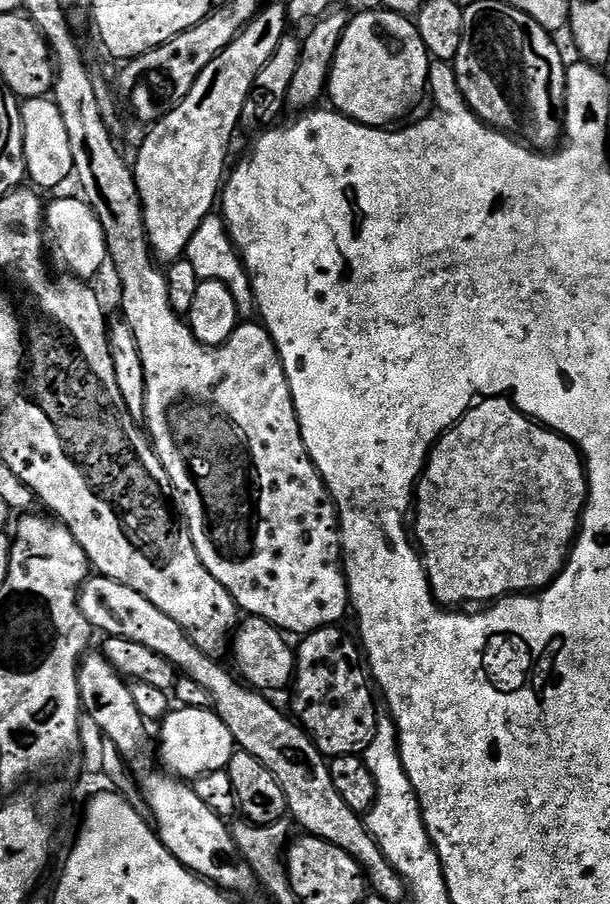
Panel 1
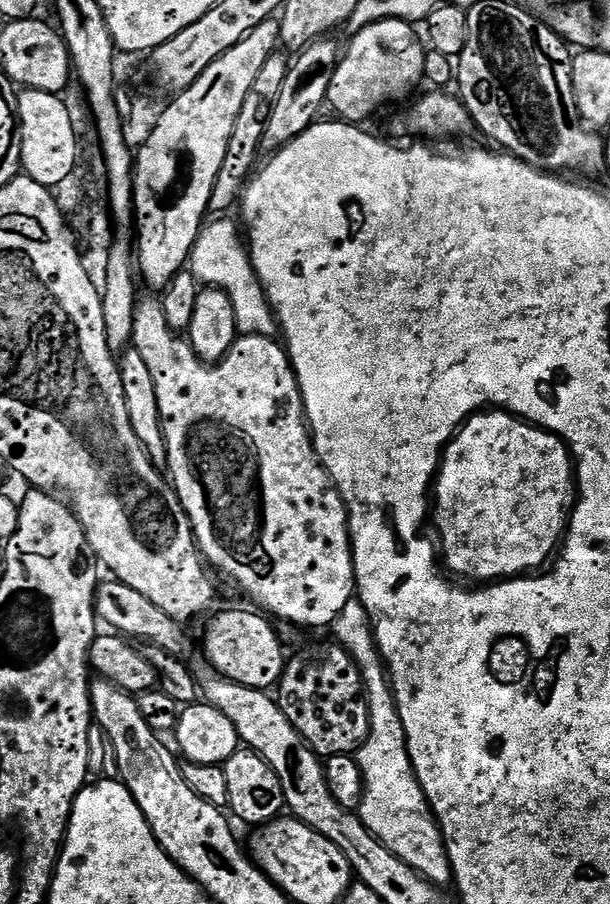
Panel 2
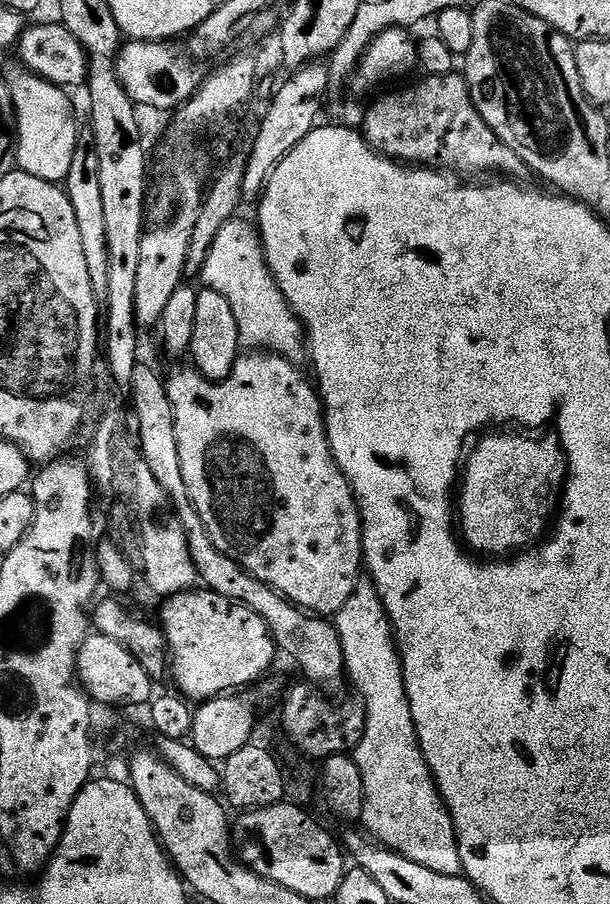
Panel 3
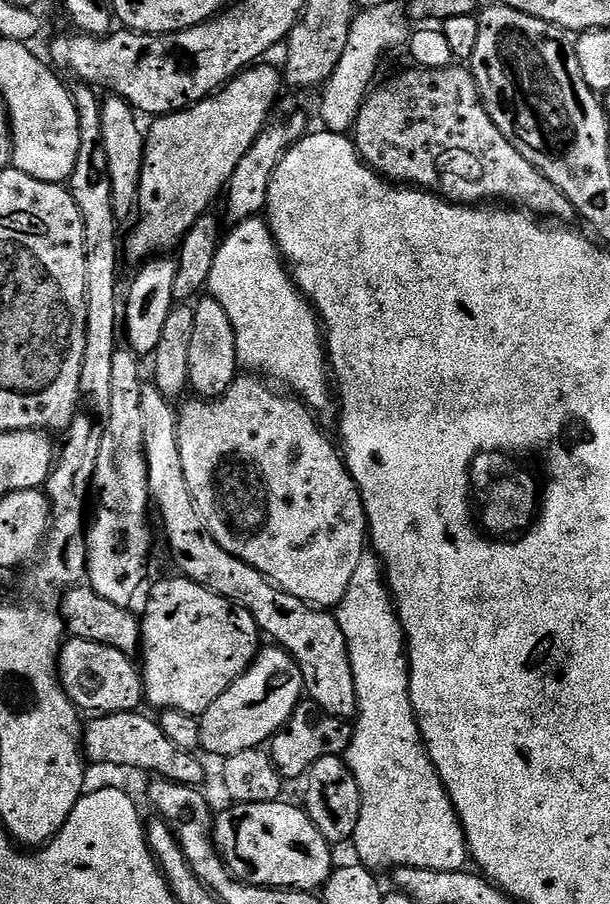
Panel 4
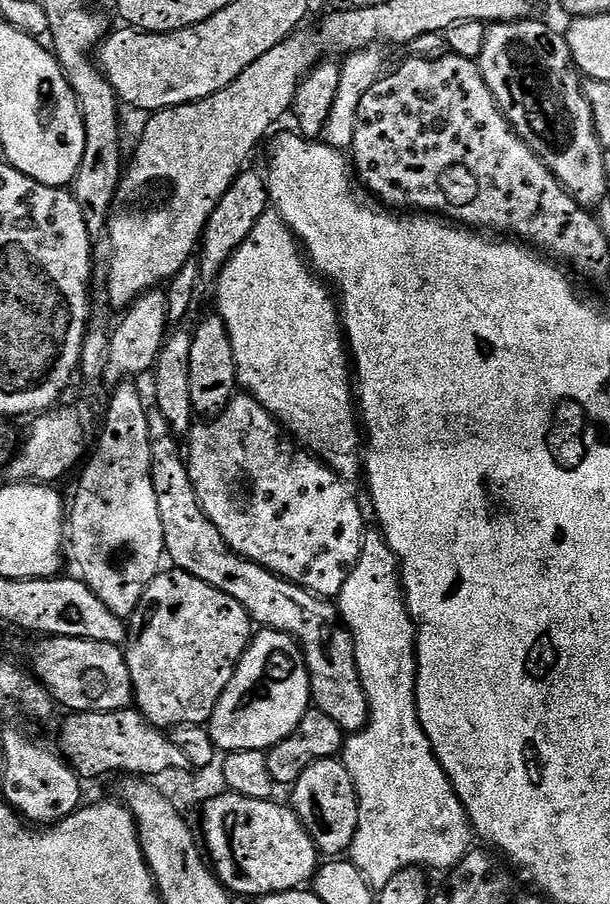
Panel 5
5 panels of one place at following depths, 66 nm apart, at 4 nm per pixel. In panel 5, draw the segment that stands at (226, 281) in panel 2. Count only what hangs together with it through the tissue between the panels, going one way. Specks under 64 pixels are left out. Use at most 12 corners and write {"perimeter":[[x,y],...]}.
{"perimeter":[[279,212],[220,271],[239,387],[340,476],[362,428],[340,309]]}

